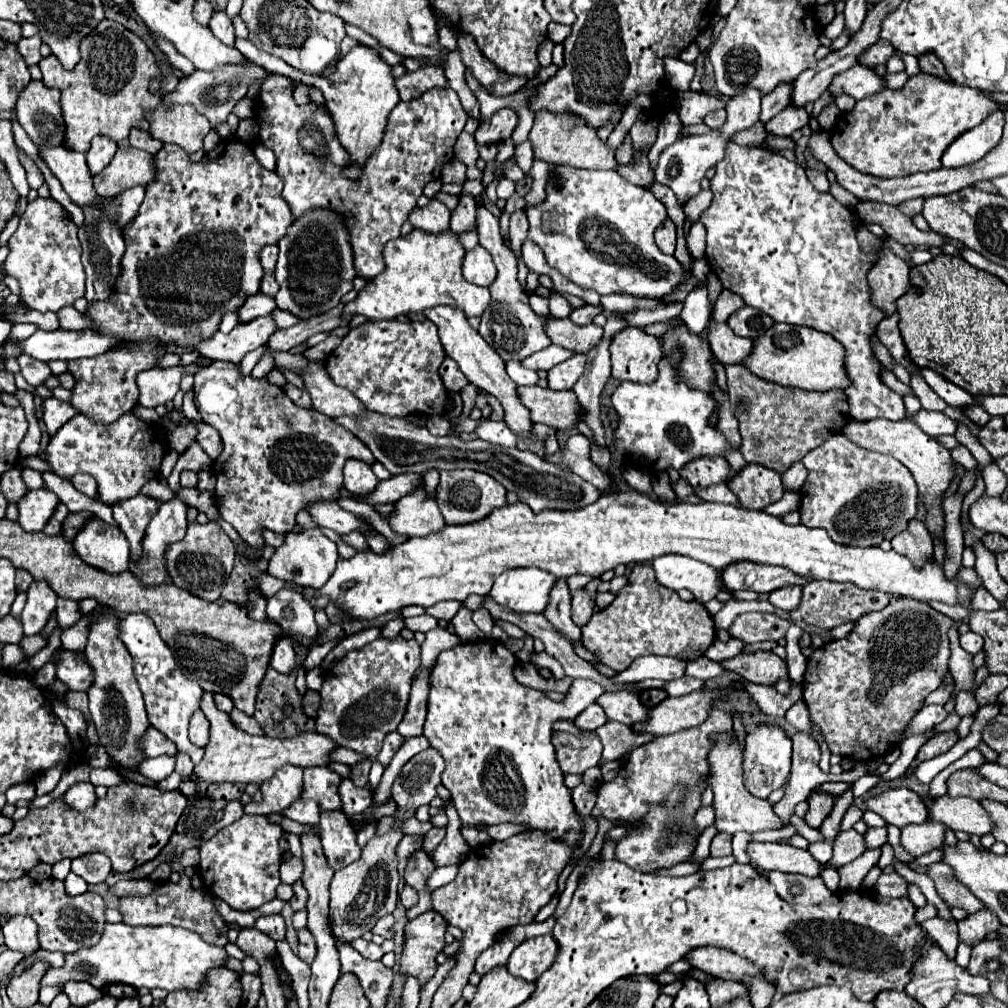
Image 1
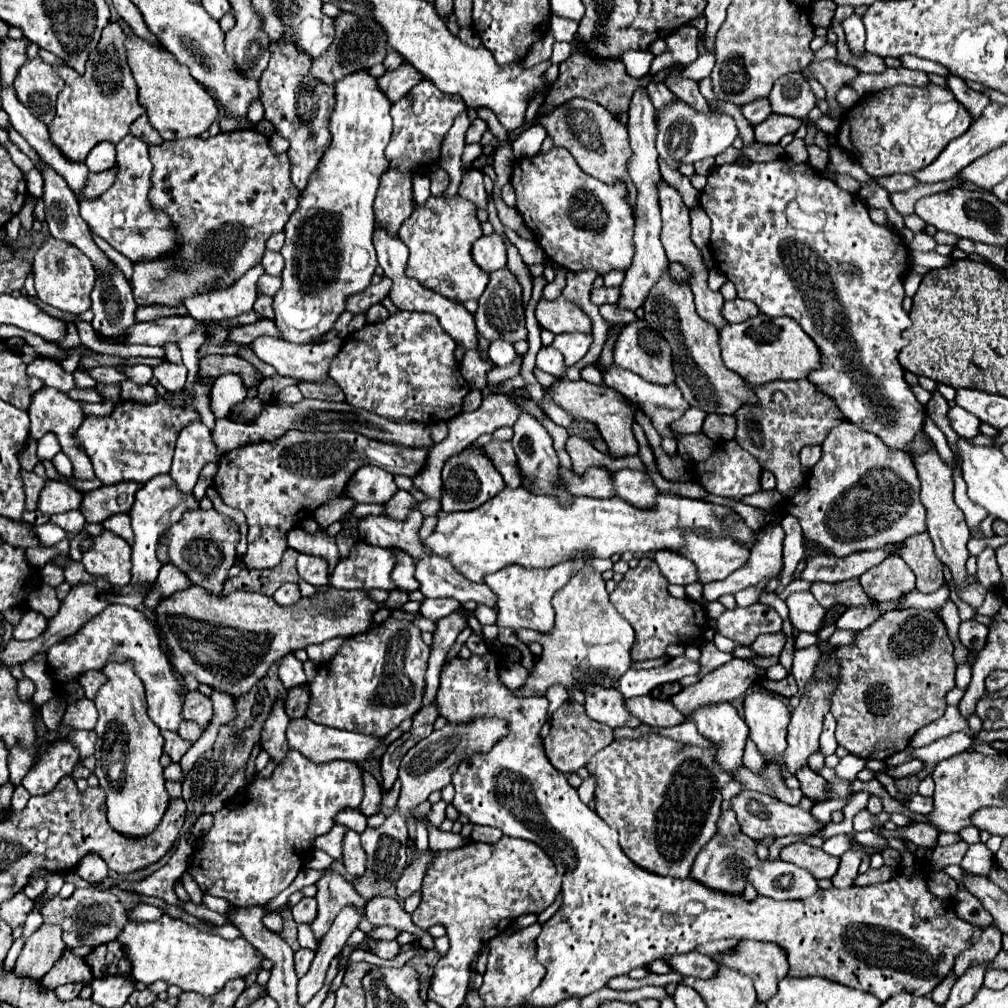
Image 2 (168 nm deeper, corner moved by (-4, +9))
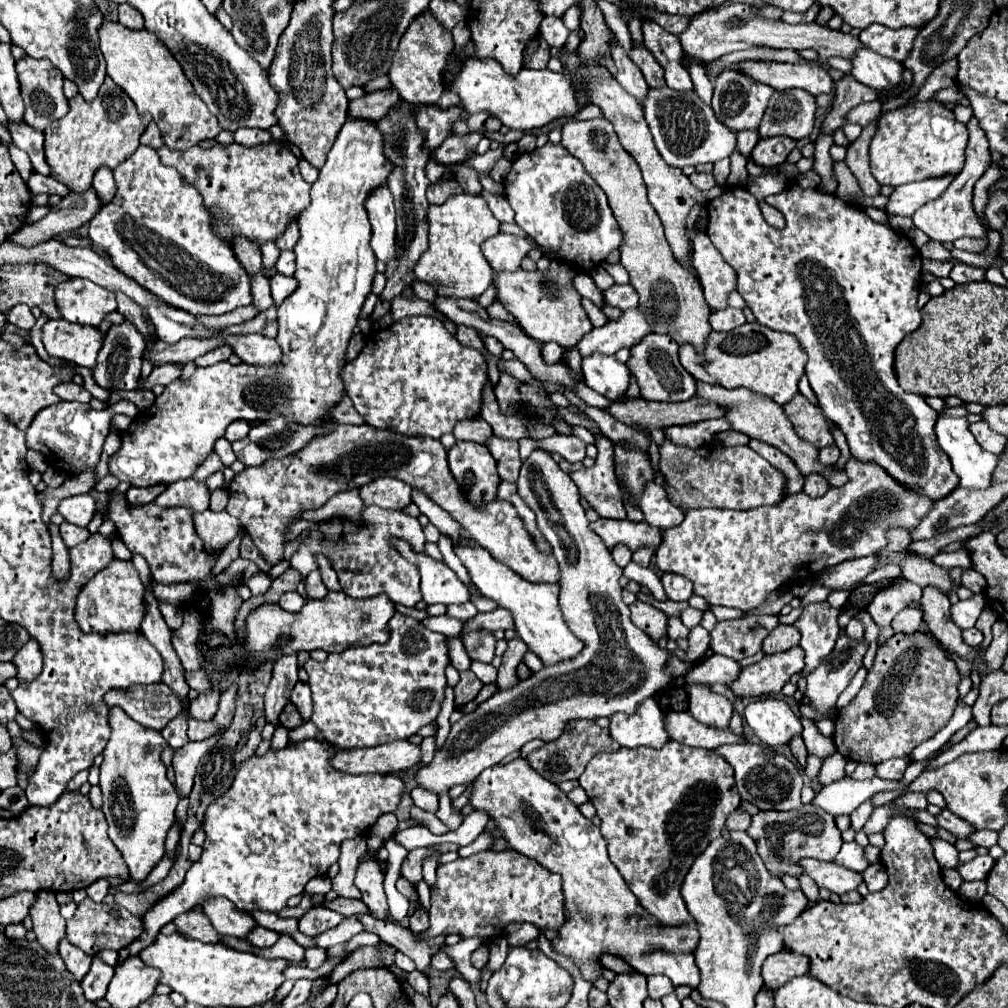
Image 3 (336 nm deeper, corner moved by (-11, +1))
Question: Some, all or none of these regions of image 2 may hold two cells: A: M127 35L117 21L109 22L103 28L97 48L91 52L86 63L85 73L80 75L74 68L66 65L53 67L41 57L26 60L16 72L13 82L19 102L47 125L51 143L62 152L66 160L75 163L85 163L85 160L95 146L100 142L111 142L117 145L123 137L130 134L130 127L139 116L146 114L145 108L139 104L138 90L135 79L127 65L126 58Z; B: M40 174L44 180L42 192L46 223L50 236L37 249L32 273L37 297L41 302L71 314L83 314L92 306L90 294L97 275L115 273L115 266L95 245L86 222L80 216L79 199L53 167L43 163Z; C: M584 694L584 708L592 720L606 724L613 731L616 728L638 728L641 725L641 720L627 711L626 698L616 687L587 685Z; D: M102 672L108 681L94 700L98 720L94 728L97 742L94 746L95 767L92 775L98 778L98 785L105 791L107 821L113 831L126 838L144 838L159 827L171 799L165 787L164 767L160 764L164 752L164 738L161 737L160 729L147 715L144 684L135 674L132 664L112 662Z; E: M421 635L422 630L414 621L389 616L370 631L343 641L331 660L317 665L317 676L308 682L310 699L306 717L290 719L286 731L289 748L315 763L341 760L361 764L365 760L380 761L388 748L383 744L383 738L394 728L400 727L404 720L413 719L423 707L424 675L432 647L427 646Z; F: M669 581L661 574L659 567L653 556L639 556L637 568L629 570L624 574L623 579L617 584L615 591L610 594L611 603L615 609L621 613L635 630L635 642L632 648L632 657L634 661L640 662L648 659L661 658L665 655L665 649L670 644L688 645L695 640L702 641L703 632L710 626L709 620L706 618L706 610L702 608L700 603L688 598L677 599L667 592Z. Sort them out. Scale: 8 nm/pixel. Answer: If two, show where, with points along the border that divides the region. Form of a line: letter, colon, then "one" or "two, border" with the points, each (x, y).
A: two, border (54, 67), (54, 71), (62, 79), (63, 87), (56, 97), (54, 116), (48, 125)
B: two, border (50, 235), (72, 243), (90, 261), (96, 275)
C: one
D: one
E: two, border (305, 717), (322, 725), (358, 733), (367, 733), (382, 738)
F: one

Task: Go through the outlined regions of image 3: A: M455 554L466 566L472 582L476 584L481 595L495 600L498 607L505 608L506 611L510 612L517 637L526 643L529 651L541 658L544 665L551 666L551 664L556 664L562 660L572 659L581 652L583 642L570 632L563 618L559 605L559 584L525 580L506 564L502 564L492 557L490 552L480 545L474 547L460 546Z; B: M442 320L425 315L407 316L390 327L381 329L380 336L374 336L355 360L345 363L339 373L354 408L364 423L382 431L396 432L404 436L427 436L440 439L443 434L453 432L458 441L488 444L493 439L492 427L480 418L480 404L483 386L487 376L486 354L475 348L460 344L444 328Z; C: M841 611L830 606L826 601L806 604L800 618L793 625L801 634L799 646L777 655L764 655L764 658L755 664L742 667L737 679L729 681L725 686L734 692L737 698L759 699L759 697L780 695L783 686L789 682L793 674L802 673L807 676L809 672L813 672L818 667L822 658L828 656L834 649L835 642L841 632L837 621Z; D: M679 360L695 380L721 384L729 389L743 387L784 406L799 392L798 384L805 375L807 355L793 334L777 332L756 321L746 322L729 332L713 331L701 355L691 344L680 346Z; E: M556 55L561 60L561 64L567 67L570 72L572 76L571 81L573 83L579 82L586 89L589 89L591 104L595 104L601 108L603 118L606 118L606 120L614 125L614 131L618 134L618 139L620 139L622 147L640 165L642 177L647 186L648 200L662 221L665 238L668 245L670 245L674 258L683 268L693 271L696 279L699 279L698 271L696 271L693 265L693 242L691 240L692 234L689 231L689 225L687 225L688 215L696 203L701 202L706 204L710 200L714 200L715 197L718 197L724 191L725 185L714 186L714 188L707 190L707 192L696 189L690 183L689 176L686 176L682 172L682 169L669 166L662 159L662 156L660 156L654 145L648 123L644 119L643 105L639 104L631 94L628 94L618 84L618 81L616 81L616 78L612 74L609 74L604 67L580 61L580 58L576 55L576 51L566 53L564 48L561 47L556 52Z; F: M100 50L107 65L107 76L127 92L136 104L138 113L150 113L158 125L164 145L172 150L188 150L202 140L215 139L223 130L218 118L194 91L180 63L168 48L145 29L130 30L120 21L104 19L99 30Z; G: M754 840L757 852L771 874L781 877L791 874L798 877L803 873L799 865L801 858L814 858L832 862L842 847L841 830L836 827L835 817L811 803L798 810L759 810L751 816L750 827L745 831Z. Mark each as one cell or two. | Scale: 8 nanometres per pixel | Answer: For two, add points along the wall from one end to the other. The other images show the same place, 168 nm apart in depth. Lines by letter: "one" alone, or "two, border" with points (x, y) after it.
A: one
B: two, border (478, 417), (460, 420), (454, 426), (453, 431)
C: two, border (799, 646), (804, 653), (804, 668), (802, 672)
D: one
E: one
F: one
G: one

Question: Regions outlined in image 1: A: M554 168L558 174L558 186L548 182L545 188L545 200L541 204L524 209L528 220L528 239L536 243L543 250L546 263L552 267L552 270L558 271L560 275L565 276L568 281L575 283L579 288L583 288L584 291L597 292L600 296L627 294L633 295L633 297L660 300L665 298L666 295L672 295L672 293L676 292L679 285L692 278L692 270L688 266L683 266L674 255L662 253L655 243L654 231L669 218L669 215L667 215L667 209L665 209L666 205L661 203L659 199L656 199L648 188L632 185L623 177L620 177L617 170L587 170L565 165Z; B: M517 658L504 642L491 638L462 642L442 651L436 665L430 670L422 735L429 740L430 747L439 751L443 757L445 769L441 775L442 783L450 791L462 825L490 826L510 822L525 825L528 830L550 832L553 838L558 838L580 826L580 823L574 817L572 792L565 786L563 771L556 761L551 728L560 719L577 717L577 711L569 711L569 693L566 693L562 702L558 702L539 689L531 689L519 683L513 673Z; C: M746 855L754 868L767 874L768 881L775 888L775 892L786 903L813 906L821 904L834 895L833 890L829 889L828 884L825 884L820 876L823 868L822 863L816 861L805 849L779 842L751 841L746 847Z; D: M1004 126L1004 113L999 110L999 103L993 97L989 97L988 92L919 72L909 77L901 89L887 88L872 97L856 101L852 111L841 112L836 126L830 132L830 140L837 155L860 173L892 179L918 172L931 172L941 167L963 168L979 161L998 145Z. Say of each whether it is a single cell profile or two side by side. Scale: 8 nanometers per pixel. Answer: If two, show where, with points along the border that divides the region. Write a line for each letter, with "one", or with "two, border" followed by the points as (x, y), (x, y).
A: one
B: one
C: two, border (767, 874), (771, 870), (781, 870), (783, 872), (819, 876)
D: two, border (998, 110), (994, 110), (981, 122), (963, 132), (942, 153), (940, 159), (942, 166)

